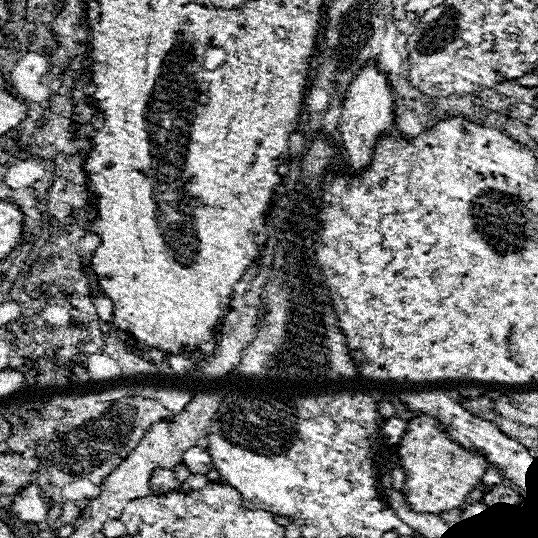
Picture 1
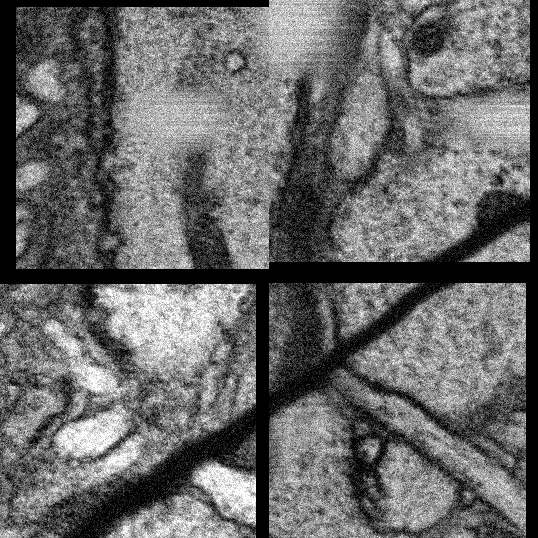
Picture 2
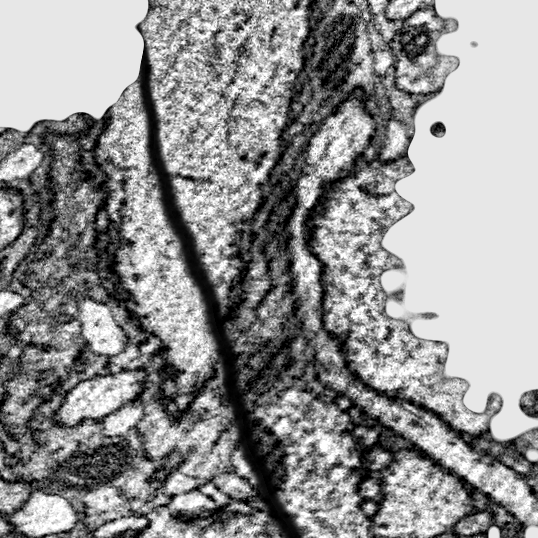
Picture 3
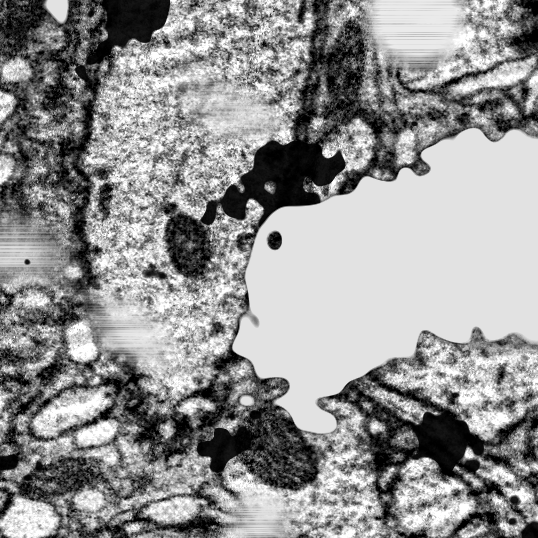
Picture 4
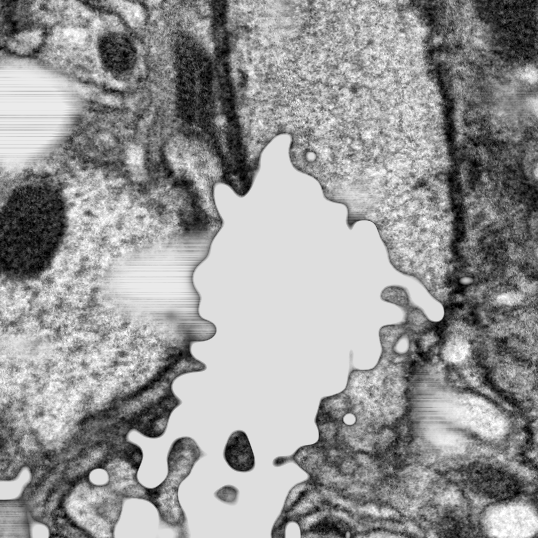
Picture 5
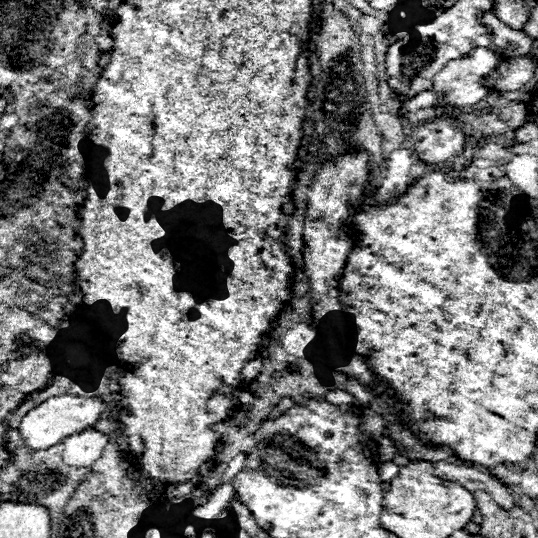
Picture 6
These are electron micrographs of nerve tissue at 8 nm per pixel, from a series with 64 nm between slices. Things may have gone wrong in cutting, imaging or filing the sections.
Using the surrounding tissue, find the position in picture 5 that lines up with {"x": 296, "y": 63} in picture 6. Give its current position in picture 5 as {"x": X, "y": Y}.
{"x": 241, "y": 63}

